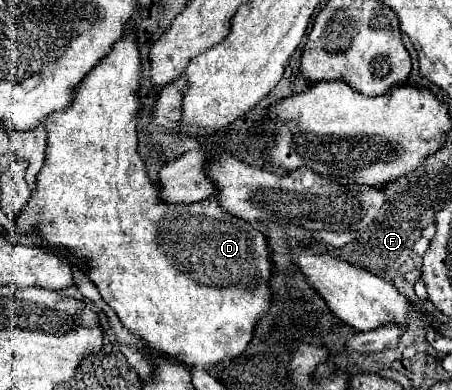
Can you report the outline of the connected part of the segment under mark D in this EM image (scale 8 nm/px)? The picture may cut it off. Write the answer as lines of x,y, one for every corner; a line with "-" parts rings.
127,31
125,37
121,41
117,41
109,53
109,57
105,57
97,67
93,67
89,71
89,75
83,79
83,83
79,85
79,89
75,91
73,103
71,107
67,107
65,111
57,111
53,115
47,117
45,121
45,129
47,129
47,159
43,169
37,175
37,189
33,191
23,215
17,219
17,225
23,233
31,233
37,231
39,237
43,237
49,245
53,247
63,247
67,249
71,255
75,255
79,261
85,263
87,267
87,277
97,285
103,301
115,311
115,315
119,317
119,321
135,335
139,335
141,339
145,339
155,351
161,351
165,355
175,357
177,361
185,363
185,365
213,365
219,363
223,359
231,359
241,355
249,341
253,339
253,327
257,325
257,321
267,315
269,311
269,301
271,301
271,287
269,287
269,279
271,279
271,261
269,261
269,247
265,241
265,235
255,229
249,221
243,221
231,213
227,213
225,209
221,209
221,205
217,203
217,199
205,199
199,203
165,203
159,197
159,187
155,183
151,183
151,179
145,173
145,165
137,153
137,111
139,111
139,75
141,75
141,59
139,59
139,45
135,41
135,33

